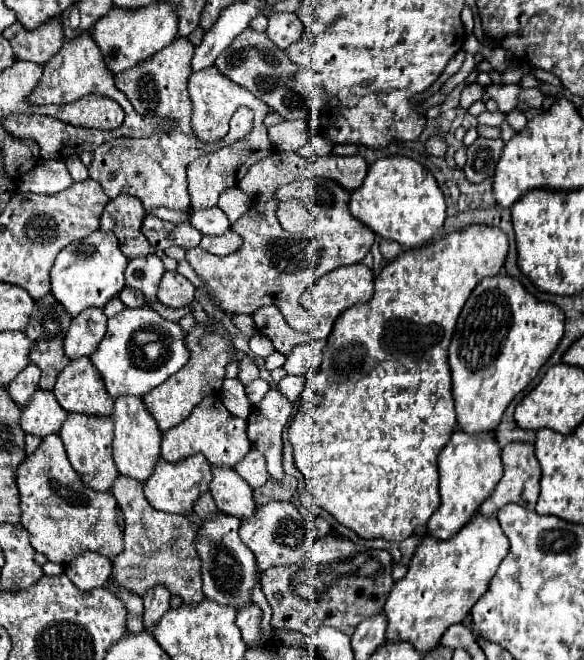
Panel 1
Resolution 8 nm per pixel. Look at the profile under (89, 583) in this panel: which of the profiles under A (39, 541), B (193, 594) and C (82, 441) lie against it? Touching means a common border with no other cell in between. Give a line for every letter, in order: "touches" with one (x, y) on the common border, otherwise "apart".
A: touches (92, 551)
B: touches (111, 569)
C: apart

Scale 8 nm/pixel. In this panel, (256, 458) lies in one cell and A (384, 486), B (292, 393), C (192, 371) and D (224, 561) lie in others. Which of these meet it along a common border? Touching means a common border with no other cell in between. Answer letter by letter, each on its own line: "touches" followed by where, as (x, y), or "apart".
A: apart
B: apart
C: apart
D: apart

